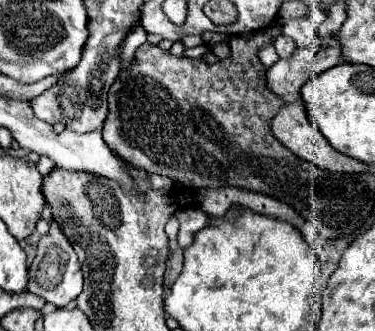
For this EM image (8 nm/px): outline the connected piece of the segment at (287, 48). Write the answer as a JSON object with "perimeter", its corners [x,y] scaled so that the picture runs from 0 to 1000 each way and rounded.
{"perimeter":[[[741,109],[741,115],[731,121],[731,145],[736,145],[736,157],[741,157],[747,175],[773,175],[779,157],[789,151],[784,127],[779,127],[773,115],[757,115],[757,109]]]}

